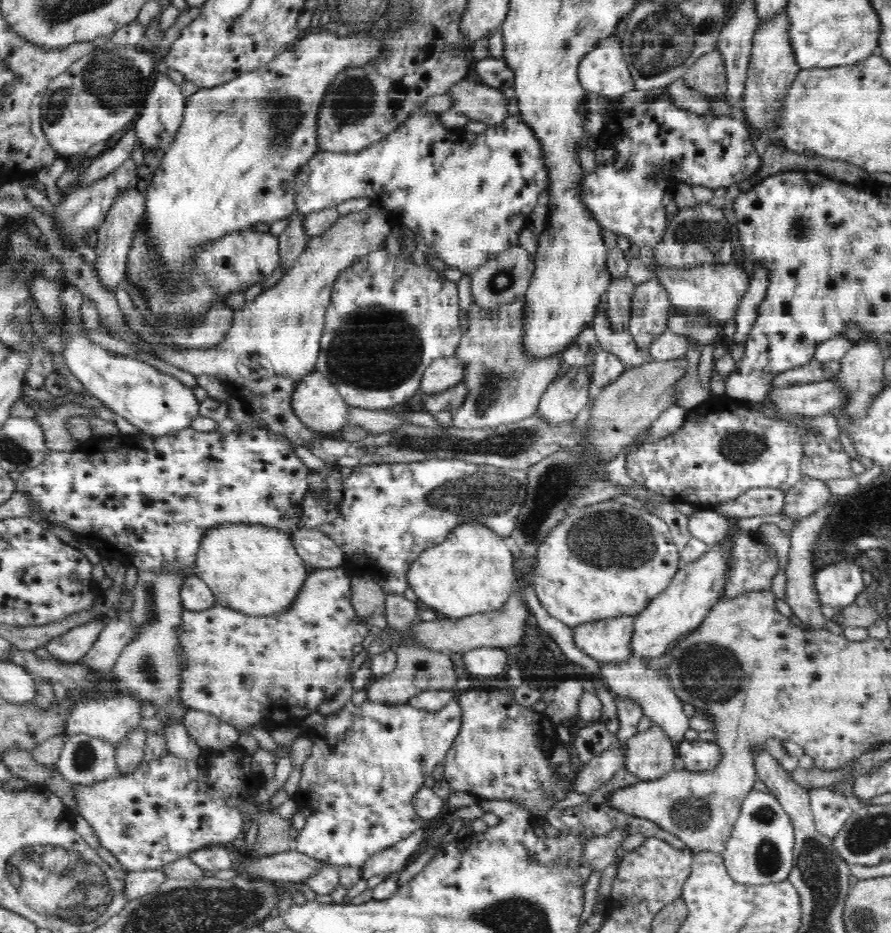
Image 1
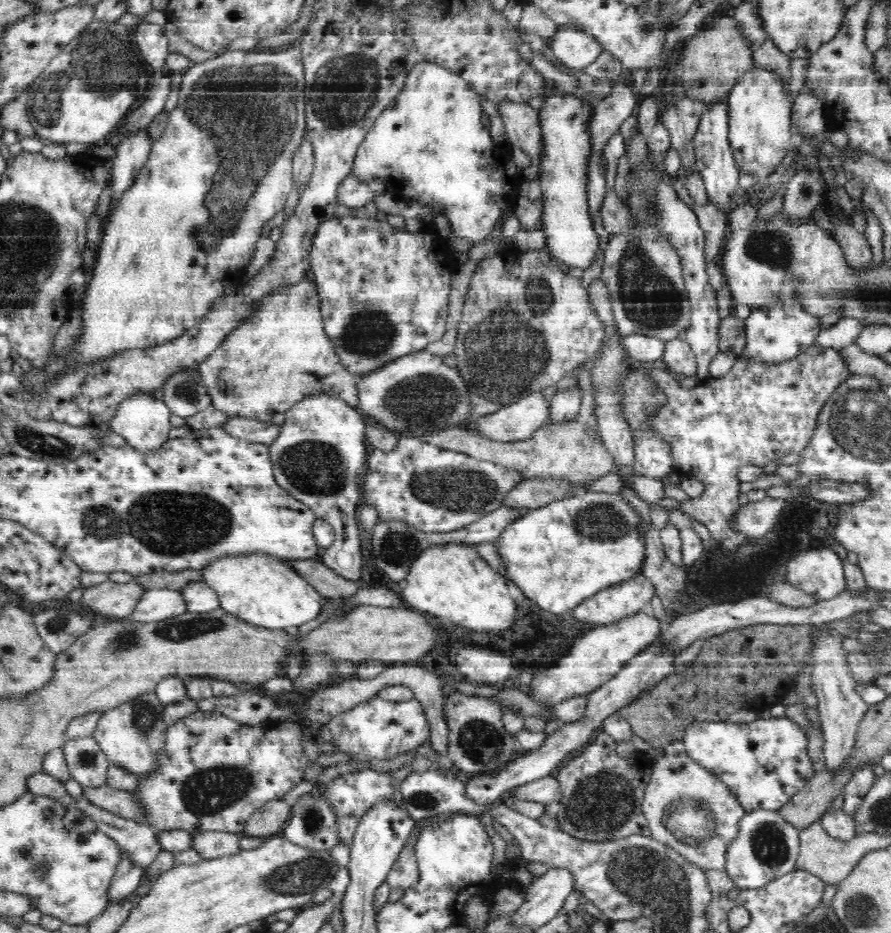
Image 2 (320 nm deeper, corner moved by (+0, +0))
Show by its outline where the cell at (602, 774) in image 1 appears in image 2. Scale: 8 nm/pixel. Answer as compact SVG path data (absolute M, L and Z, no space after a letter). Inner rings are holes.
M546 776L538 780L530 781L511 789L505 796L505 801L532 800L544 804L552 804L556 807L559 800L560 783L554 776Z

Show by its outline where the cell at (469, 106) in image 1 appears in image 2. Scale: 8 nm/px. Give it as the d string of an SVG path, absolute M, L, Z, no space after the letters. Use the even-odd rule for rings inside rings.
M500 101L498 110L508 134L507 144L520 149L530 156L534 165L540 166L544 145L536 110L528 103L514 101Z

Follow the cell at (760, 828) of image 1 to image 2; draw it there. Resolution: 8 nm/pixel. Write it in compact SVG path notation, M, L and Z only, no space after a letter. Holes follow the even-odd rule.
M752 810L738 822L737 833L726 848L725 871L740 889L760 888L796 869L799 829L786 822L777 810Z

